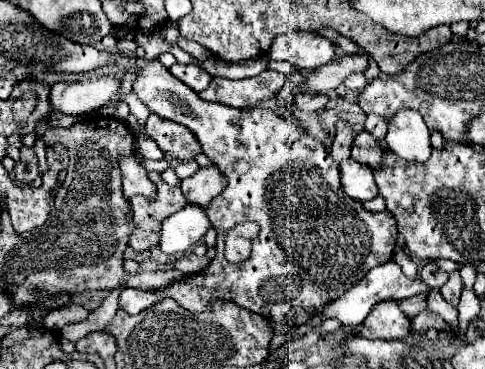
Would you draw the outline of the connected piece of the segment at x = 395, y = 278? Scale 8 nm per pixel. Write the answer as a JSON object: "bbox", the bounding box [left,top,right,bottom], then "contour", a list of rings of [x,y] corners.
{"bbox":[312,261,428,327],"contour":[[[388,261],[384,265],[376,265],[372,267],[372,271],[368,271],[364,275],[364,279],[360,279],[360,283],[356,283],[356,287],[350,287],[340,299],[334,299],[332,303],[326,303],[322,309],[312,311],[312,317],[322,317],[322,319],[338,319],[342,323],[342,327],[358,327],[368,313],[372,311],[372,307],[380,301],[388,301],[388,299],[406,299],[418,293],[426,293],[428,285],[424,283],[424,279],[408,279],[400,265],[394,261]]]}

